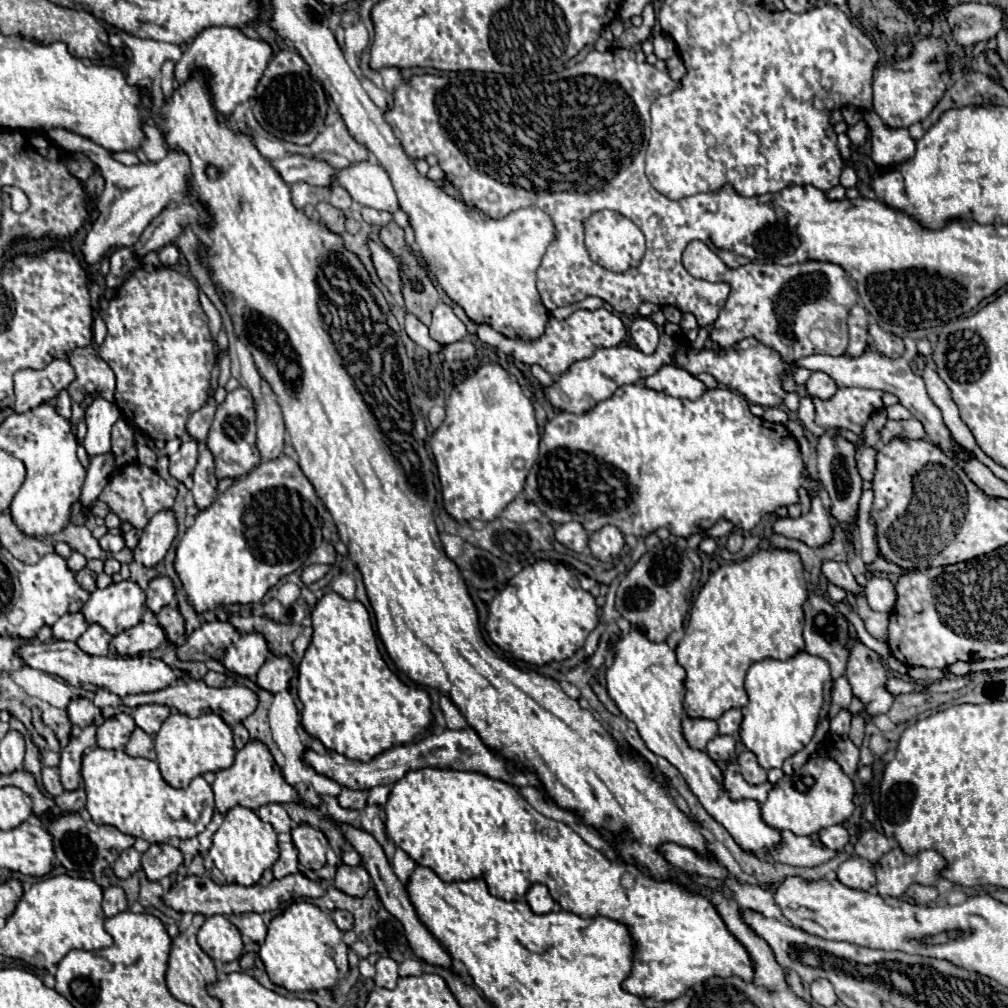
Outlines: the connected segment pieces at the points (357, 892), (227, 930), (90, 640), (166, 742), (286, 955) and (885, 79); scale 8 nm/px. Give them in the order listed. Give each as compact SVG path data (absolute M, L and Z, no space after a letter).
M340 866L334 878L334 886L348 896L362 898L370 888L370 876L364 866Z
M220 914L206 918L198 932L198 940L212 960L232 962L242 956L244 944L238 928Z
M90 624L88 630L78 638L78 646L90 656L106 656L110 652L110 642L112 636L100 624Z
M174 712L164 722L158 734L154 736L154 750L158 754L158 766L162 778L174 788L186 788L192 778L218 772L222 768L230 768L236 756L236 746L232 740L230 726L218 714L202 714L198 718L190 718L186 714Z
M294 902L282 914L272 918L272 922L268 924L268 936L260 946L260 958L266 966L270 980L278 986L284 986L290 992L332 988L350 970L346 952L348 952L348 946L342 942L342 930L334 924L334 920L326 912L322 912L318 906L310 902Z
M929 36L916 43L910 58L896 61L879 62L874 70L874 110L882 118L882 122L890 128L908 128L914 122L922 122L928 118L932 108L944 96L946 82L942 74L946 44L942 38Z

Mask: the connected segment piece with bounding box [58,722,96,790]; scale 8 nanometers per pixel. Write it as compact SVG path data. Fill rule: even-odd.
M96 722L86 726L76 738L70 738L68 746L60 754L60 778L66 790L78 788L80 782L80 766L84 750L96 746Z

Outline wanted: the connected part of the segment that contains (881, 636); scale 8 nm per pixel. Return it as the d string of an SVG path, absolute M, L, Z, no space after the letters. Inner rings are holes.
M864 596L856 598L858 602L858 614L866 624L866 630L870 632L870 636L874 636L876 640L886 642L888 640L888 618L890 614L882 614L882 612L874 612Z

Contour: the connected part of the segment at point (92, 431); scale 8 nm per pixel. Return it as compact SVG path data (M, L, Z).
M96 398L86 408L84 422L88 424L88 434L84 440L84 448L88 456L110 452L110 428L118 418L120 418L118 406L104 398Z

